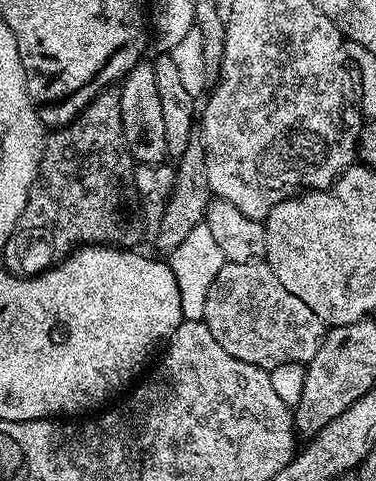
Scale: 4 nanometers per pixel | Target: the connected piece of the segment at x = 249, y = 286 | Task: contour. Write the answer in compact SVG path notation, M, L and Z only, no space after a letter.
M265 260L225 262L210 285L203 319L214 340L237 360L270 372L285 363L306 365L315 356L327 325L277 279Z

